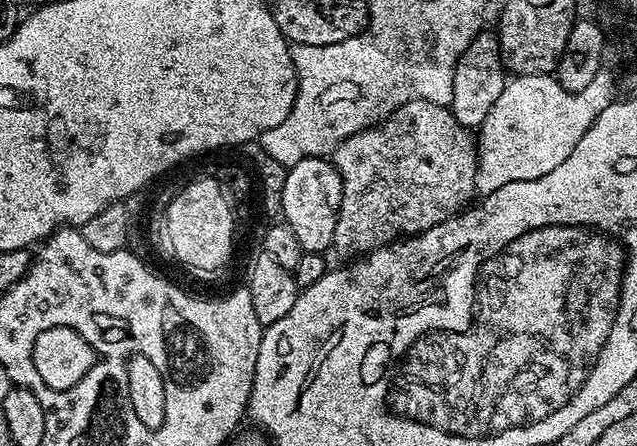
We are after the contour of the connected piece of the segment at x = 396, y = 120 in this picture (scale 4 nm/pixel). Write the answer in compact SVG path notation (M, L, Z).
M435 100L431 101L407 101L405 105L395 109L391 115L384 118L378 125L371 129L364 129L360 133L350 135L346 140L340 142L331 154L330 160L335 165L338 175L342 179L342 207L338 211L338 223L334 227L334 239L332 249L340 252L344 259L359 259L365 253L373 253L384 245L390 245L405 237L411 237L418 233L424 233L430 227L442 223L446 219L455 217L473 200L472 193L477 192L476 187L476 162L478 160L478 141L473 130L463 129L454 119L451 108L436 105Z

